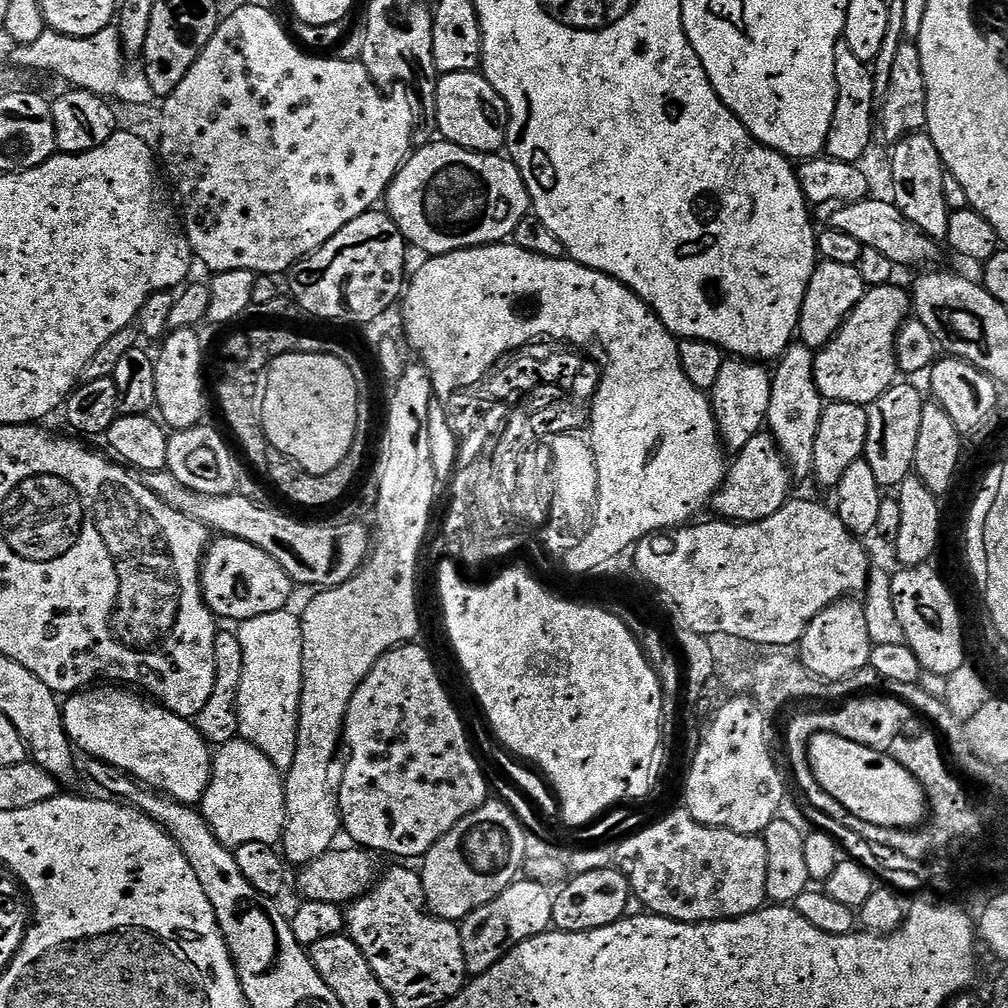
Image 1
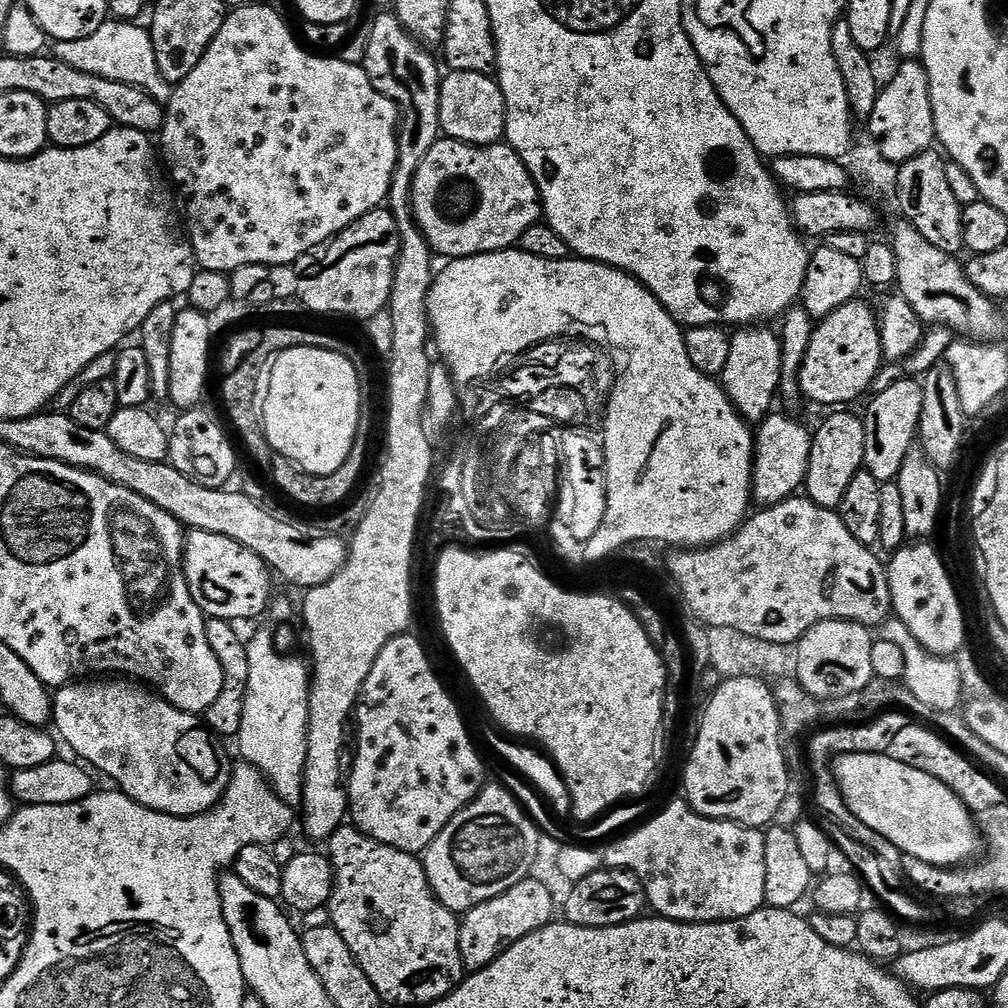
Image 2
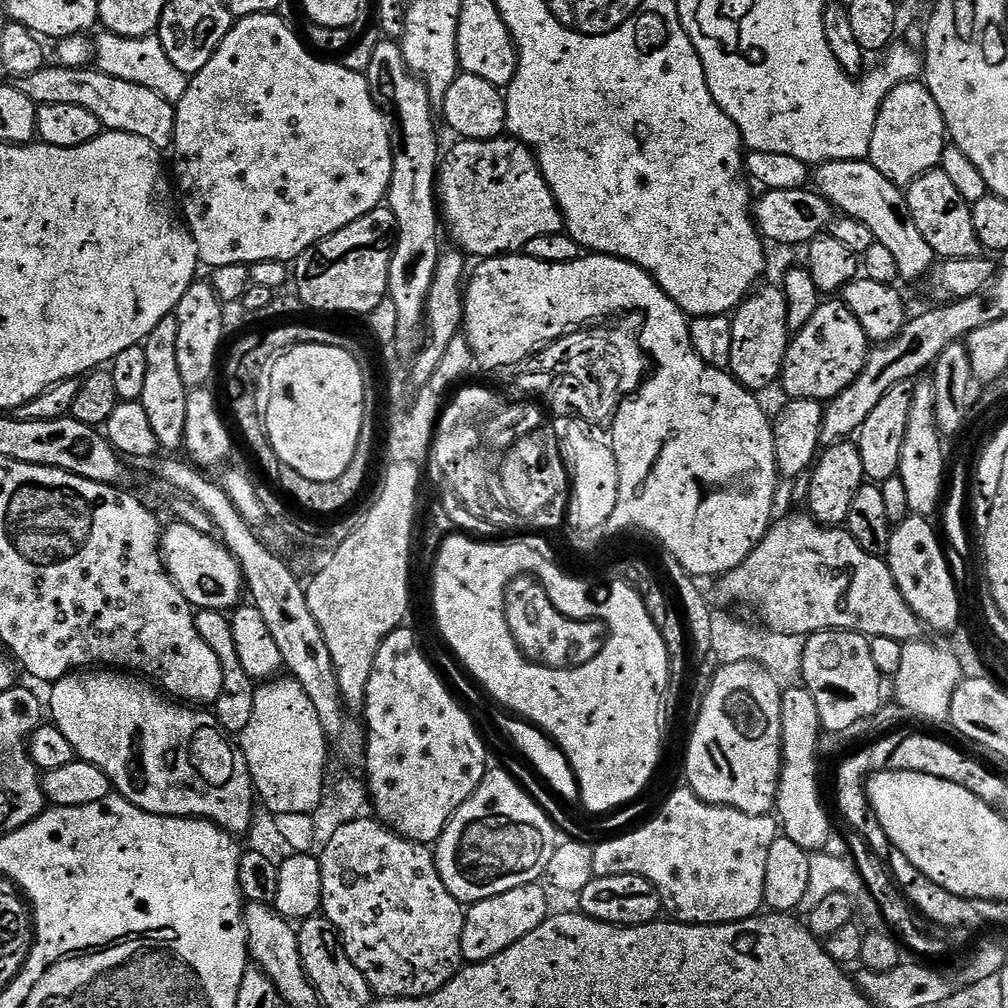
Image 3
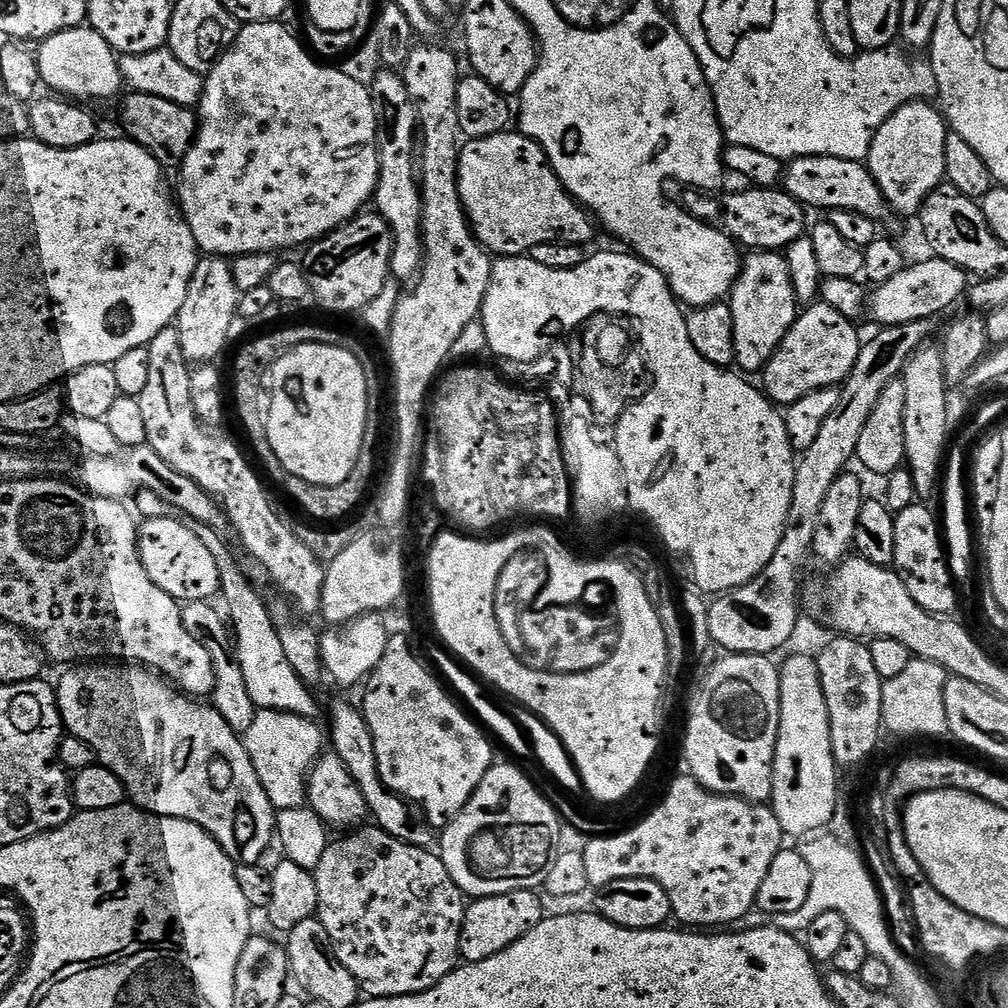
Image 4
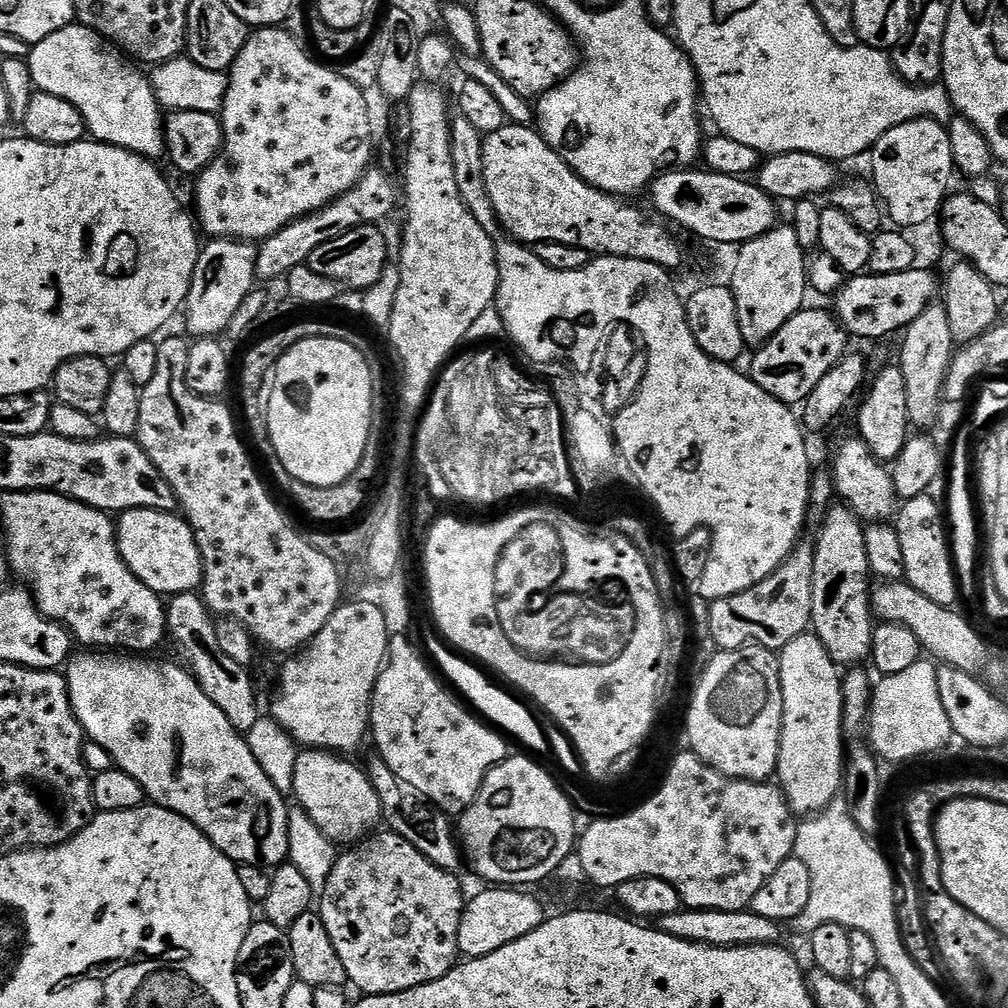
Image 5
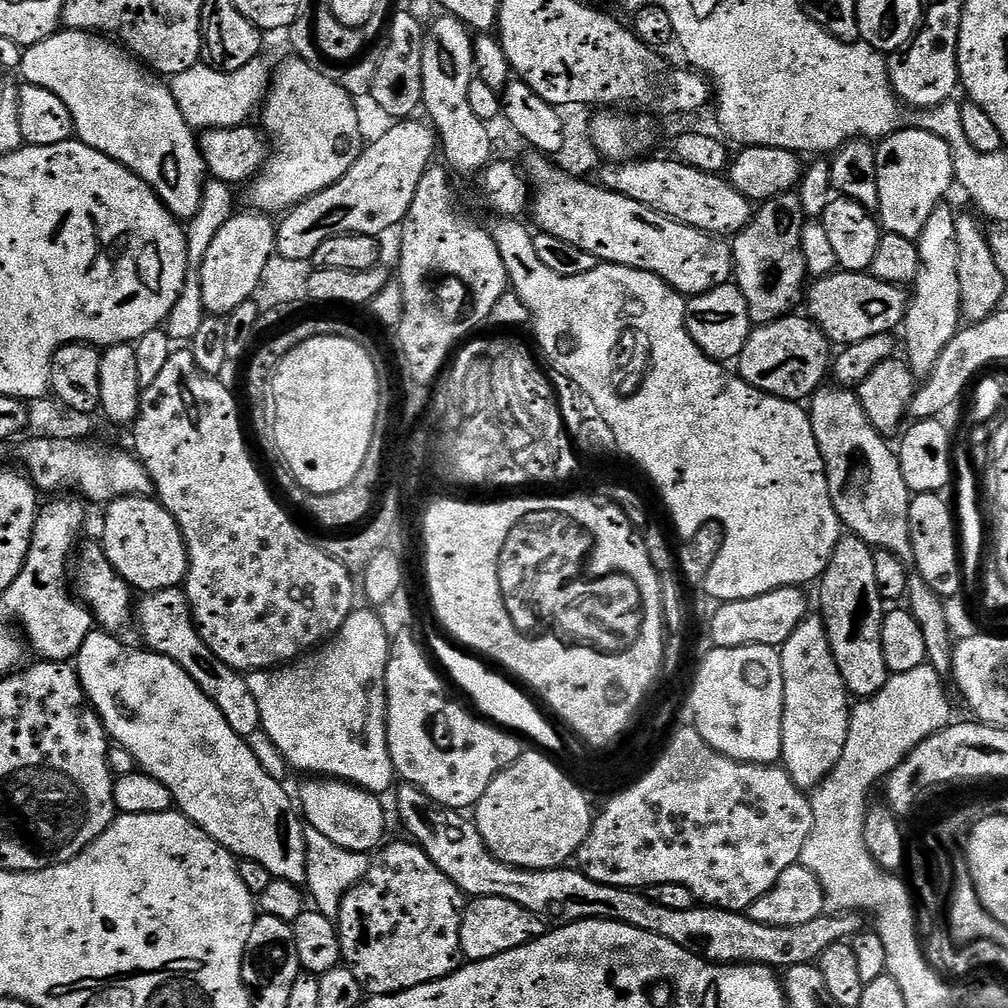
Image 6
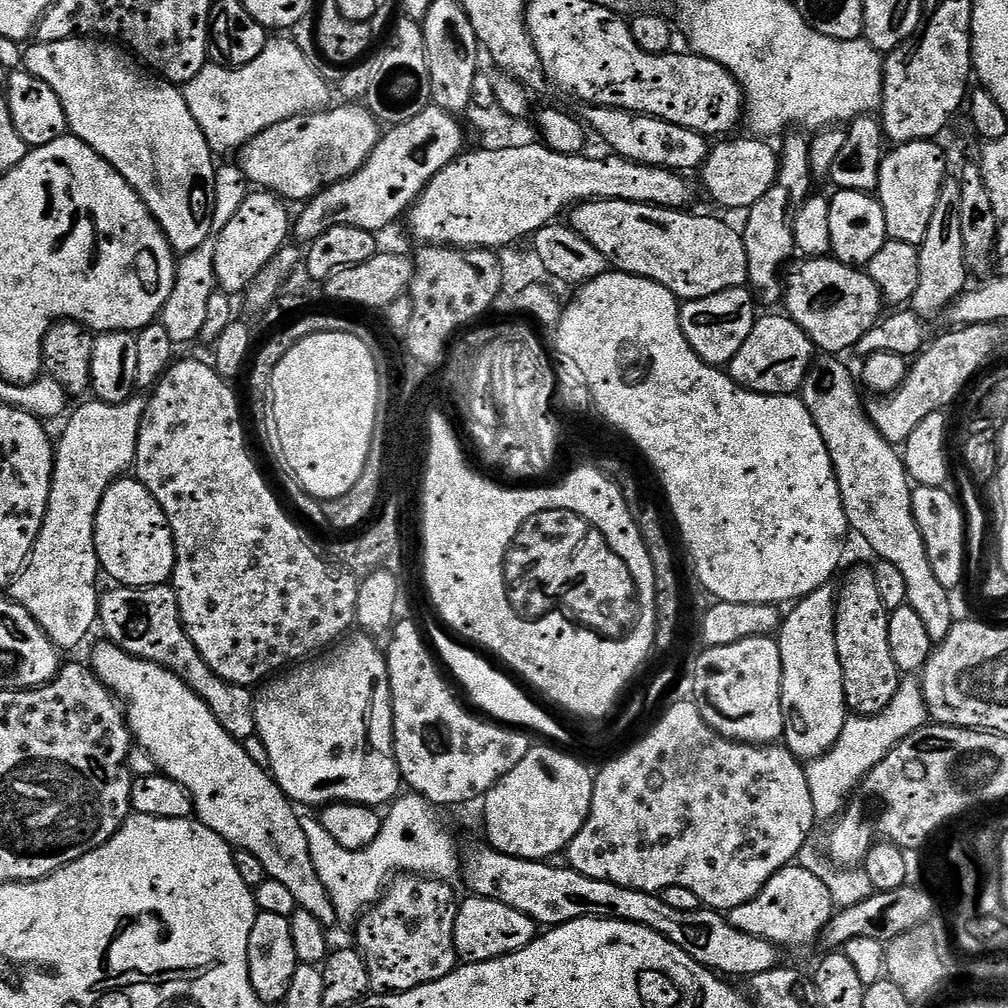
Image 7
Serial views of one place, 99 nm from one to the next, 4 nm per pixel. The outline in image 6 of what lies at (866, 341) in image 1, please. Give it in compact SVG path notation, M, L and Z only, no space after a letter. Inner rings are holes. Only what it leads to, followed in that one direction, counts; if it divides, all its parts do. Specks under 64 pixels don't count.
M789 314L769 324L753 327L738 357L738 374L750 386L766 394L783 400L804 402L825 383L829 375L830 341L807 315L796 315Z

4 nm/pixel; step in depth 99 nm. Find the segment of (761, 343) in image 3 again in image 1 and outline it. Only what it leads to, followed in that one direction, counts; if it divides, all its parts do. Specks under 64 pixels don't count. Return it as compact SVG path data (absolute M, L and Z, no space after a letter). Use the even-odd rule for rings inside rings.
M743 358L725 359L718 382L714 382L710 393L712 413L716 419L716 429L729 453L739 454L759 432L765 431L770 410L770 390L772 372L763 363Z

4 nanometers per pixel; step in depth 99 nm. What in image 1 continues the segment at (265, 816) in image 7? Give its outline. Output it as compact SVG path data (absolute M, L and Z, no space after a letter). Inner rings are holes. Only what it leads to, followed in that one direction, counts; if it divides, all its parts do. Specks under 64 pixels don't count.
M92 686L69 695L62 704L68 737L81 753L85 752L85 757L105 760L141 784L165 796L173 796L178 802L199 805L210 792L213 749L189 717L174 714L163 704L135 694L140 695L124 686Z

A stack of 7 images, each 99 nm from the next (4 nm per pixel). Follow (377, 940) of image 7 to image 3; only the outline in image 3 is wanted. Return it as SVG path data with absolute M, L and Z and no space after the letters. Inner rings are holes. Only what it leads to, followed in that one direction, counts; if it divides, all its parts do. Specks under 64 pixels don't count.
M373 818L348 822L339 827L329 845L319 853L318 859L322 870L322 902L320 903L322 915L340 931L340 941L344 943L344 949L350 962L354 962L354 966L358 966L358 970L362 970L366 982L370 982L372 991L377 997L386 1000L414 1000L417 996L434 994L439 988L451 982L452 977L462 967L460 943L462 942L462 926L466 908L454 898L454 894L450 894L450 890L446 890L446 882L442 882L442 878L438 874L436 857L429 845L415 844L412 840L407 840L404 836L391 831L388 825L379 819Z

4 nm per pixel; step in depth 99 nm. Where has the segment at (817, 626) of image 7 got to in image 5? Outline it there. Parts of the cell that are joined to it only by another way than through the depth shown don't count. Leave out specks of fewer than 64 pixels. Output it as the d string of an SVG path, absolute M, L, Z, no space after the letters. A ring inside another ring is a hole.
M814 634L794 638L779 649L784 725L776 763L778 787L797 817L817 815L841 795L846 780L846 733L842 672Z

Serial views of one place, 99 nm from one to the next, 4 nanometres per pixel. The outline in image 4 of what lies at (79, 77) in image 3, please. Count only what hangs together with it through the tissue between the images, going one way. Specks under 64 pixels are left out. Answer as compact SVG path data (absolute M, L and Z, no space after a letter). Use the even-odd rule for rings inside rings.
M129 91L127 95L123 97L124 109L120 112L120 120L124 123L123 135L148 148L150 154L154 154L156 161L165 169L179 169L196 140L197 113L191 108L178 106L178 102L166 102L166 98L158 98L154 94Z

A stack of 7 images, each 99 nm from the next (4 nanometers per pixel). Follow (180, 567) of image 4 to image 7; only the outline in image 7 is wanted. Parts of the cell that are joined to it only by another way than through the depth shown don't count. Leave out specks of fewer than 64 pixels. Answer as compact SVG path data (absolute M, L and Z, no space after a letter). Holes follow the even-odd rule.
M135 478L115 480L106 490L96 515L94 546L103 575L119 587L153 588L172 579L176 547L166 514Z

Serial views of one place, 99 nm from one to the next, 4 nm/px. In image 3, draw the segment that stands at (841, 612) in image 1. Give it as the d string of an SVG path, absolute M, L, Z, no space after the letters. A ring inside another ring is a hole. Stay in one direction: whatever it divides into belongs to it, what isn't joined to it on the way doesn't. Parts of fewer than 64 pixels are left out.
M815 632L807 637L805 642L805 656L802 658L800 676L803 687L814 694L814 702L818 702L820 727L825 733L848 732L855 724L863 720L871 721L882 705L880 699L880 683L882 677L878 666L874 666L874 657L870 654L870 639L857 632Z

